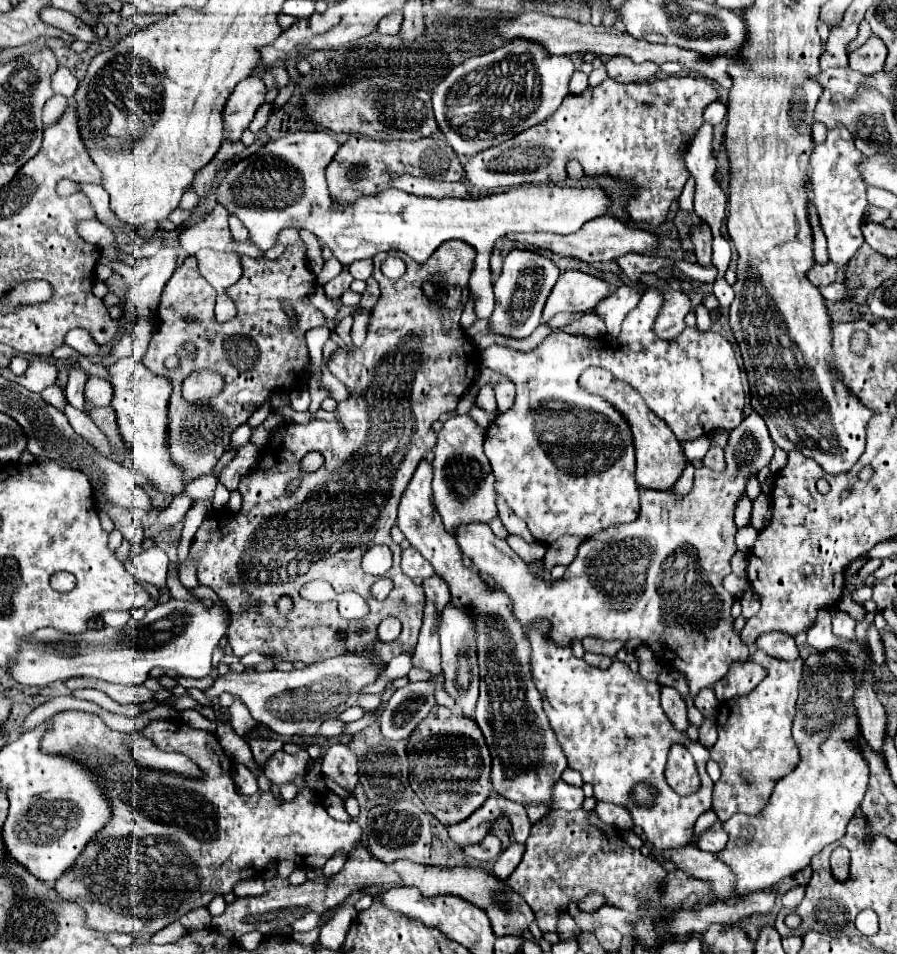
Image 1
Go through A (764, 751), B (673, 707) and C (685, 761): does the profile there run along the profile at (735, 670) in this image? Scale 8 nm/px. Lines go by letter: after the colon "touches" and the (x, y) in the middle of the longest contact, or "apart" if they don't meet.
A: touches (755, 686)
B: apart
C: apart

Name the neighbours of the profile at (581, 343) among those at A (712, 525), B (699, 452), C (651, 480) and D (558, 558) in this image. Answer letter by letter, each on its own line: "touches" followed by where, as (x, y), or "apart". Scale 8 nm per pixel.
A: touches (608, 527)
B: touches (693, 438)
C: touches (621, 414)
D: touches (567, 534)

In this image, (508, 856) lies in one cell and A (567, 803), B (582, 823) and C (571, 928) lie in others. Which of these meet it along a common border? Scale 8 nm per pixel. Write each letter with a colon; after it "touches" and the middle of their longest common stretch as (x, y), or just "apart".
A: apart
B: touches (518, 863)
C: apart

